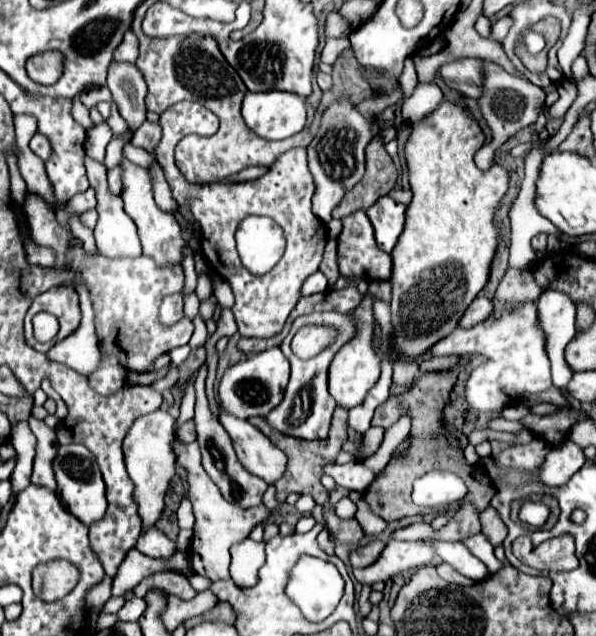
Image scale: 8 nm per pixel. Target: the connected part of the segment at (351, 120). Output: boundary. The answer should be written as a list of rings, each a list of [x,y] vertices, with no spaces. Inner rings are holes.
[[[337,100],[325,110],[319,134],[315,134],[313,142],[307,148],[309,170],[315,180],[313,214],[317,214],[321,222],[327,224],[331,220],[331,210],[363,178],[365,148],[373,140],[375,134],[377,134],[377,126],[365,120],[349,100]]]

